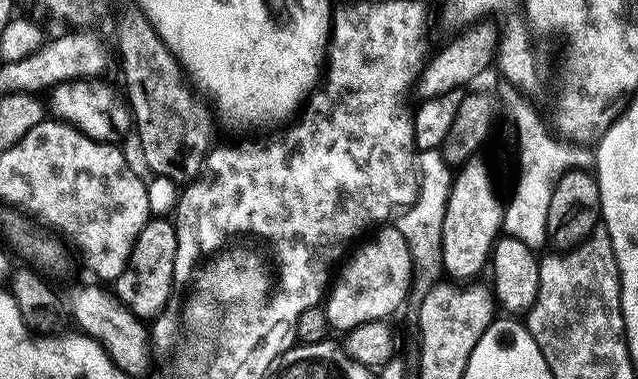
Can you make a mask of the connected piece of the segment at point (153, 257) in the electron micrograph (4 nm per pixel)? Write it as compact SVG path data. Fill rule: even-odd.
M149 218L142 226L142 234L130 250L126 270L114 281L116 296L137 318L154 318L166 306L174 282L174 258L178 254L176 225L171 219Z

